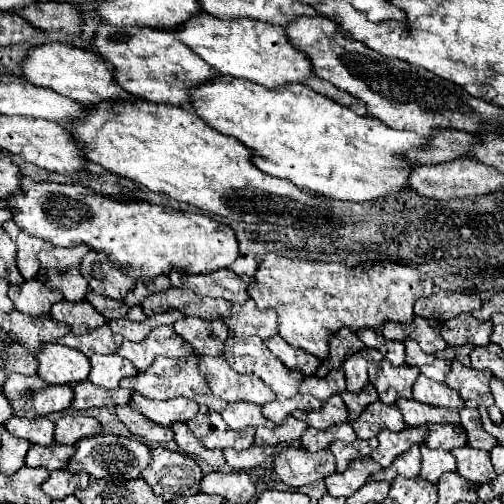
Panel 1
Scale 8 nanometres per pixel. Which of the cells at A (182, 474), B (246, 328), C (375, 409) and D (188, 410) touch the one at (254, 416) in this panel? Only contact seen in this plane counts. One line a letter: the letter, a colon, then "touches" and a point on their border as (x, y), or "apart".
A: apart
B: apart
C: apart
D: apart

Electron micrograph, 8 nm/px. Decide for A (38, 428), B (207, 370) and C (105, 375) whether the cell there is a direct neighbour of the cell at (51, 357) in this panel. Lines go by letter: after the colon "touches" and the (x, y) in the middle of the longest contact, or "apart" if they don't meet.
A: apart
B: apart
C: touches (90, 367)

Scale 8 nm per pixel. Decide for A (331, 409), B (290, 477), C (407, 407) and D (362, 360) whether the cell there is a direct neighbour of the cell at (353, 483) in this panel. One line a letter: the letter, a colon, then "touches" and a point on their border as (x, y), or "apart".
A: apart
B: touches (328, 474)
C: apart
D: apart

